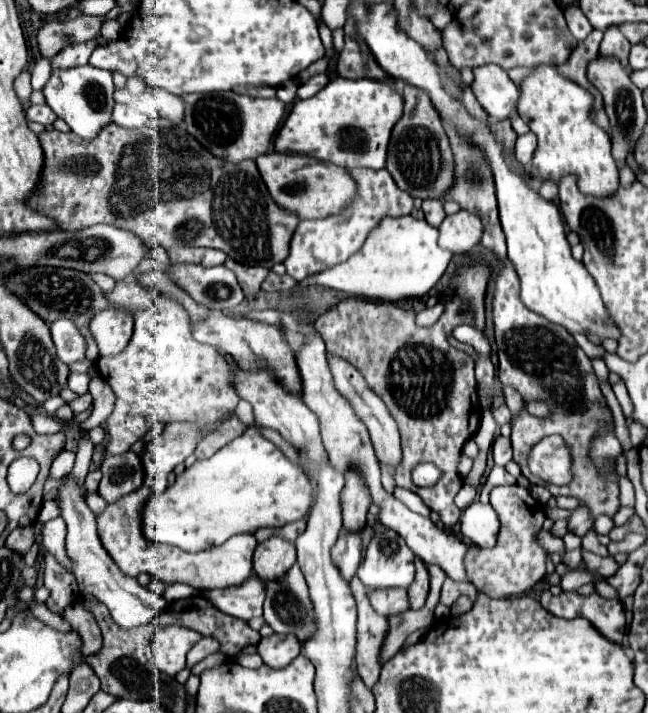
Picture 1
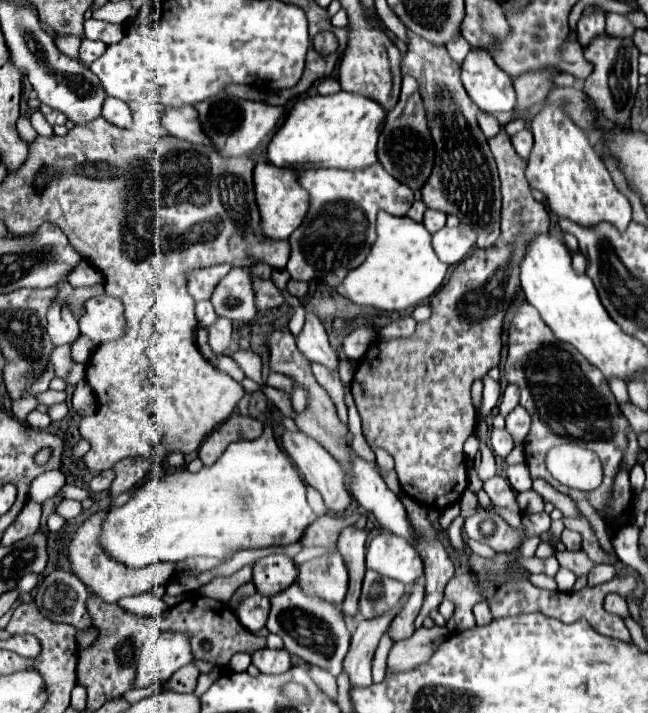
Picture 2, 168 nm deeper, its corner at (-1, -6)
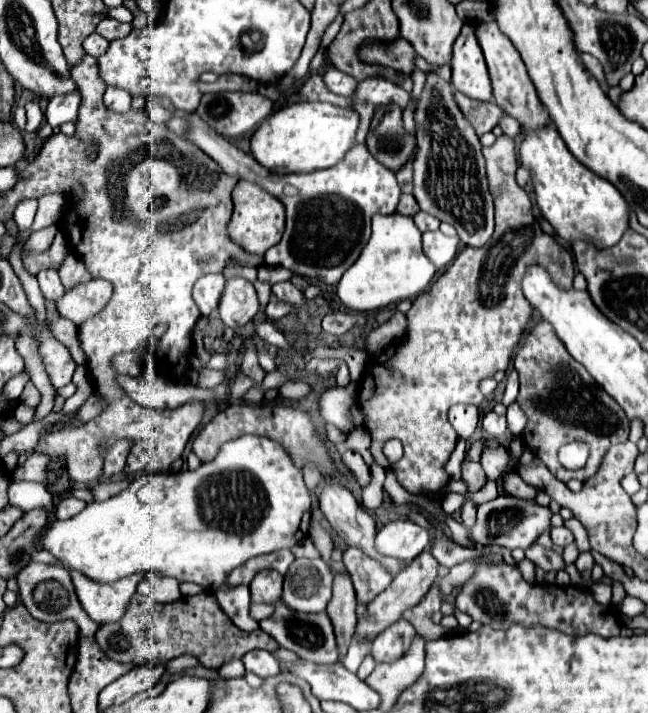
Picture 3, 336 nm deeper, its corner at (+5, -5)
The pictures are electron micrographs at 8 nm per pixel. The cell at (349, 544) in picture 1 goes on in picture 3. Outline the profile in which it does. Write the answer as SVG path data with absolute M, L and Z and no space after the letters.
M296 559L284 575L284 603L294 611L320 613L332 597L334 573L318 559Z

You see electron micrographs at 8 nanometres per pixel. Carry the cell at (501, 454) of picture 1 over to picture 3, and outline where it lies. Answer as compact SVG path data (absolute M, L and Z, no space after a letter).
M494 411L486 413L482 427L488 433L488 437L492 437L492 439L502 441L506 437L506 417L504 415L496 415Z

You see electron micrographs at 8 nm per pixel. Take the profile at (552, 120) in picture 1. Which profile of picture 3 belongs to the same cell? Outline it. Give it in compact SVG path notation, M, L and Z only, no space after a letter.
M554 123L528 131L518 153L520 165L530 171L536 205L542 217L554 225L558 237L564 241L584 239L596 247L612 247L622 239L628 229L628 203L610 181L584 167L568 151Z

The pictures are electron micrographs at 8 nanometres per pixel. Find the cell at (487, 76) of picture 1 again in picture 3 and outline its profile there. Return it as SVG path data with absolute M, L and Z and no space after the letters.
M464 23L462 33L454 43L454 55L450 61L452 85L470 99L492 101L492 81L472 29L472 23Z

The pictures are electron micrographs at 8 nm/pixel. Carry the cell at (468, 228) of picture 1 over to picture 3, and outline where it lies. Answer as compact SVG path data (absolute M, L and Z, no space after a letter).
M426 231L422 233L422 247L428 259L442 269L454 261L460 247L460 237L448 237L442 231Z

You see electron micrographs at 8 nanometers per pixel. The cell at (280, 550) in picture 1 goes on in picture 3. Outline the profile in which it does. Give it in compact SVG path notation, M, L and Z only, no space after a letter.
M274 569L256 573L250 583L250 595L254 603L276 603L282 595L282 575Z

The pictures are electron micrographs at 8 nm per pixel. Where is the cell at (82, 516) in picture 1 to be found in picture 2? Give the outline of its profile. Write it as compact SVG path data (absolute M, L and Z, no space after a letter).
M146 592L142 596L130 596L126 600L118 602L128 612L134 612L136 616L160 616L166 610L166 604L162 598L156 598L152 592Z

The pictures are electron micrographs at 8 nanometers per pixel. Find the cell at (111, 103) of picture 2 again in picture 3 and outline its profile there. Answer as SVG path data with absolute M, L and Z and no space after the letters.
M108 87L104 93L104 105L116 113L130 111L130 101L132 101L132 97L118 87Z

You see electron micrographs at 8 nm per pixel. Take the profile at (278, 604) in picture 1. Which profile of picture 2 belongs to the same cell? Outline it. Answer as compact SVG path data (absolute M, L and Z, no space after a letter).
M292 584L288 590L272 596L270 602L272 602L272 610L270 610L266 628L284 640L286 650L292 656L298 656L310 664L316 664L316 666L328 670L334 676L338 676L342 672L342 660L350 646L350 632L344 624L344 616L340 612L340 608L326 600L302 596L302 590L296 584Z

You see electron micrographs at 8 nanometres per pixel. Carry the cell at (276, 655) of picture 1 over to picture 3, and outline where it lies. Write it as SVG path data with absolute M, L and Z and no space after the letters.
M260 649L250 651L248 655L242 657L242 661L246 665L246 671L252 671L262 679L274 677L280 673L280 663L276 661L276 657L270 651L260 651Z

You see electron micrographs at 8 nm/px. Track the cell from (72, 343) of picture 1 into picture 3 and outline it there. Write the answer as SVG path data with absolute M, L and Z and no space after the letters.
M42 269L38 273L38 283L40 283L44 299L52 301L52 303L56 303L66 291L60 277L58 277L58 271L54 271L54 269Z

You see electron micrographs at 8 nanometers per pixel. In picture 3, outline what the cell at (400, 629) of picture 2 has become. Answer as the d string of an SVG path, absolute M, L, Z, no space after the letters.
M398 619L372 641L372 657L378 663L392 663L400 659L400 655L408 651L414 635L416 629L406 619Z

